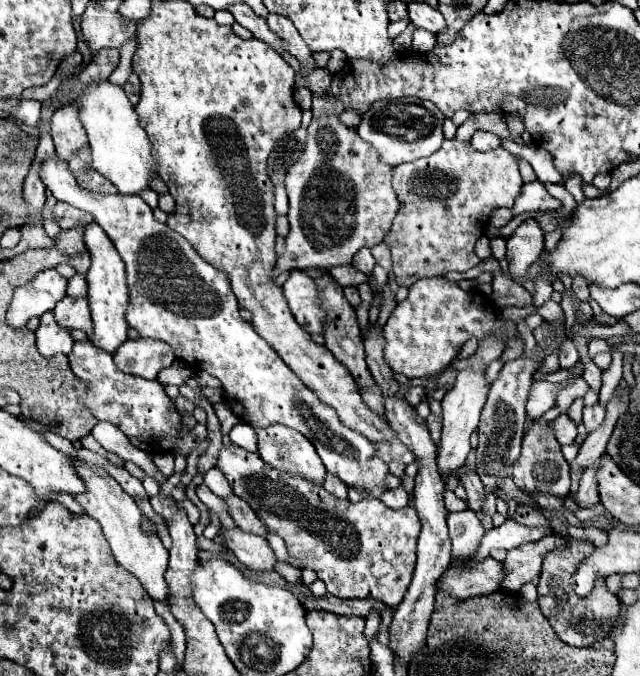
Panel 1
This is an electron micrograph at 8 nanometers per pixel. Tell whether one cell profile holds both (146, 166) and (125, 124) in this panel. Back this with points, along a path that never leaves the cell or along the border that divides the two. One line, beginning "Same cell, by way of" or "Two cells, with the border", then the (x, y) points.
Same cell, by way of (140, 165)

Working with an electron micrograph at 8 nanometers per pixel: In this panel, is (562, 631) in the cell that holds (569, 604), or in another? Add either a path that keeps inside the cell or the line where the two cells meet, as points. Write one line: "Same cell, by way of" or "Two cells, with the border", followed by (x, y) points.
Same cell, by way of (560, 616)

